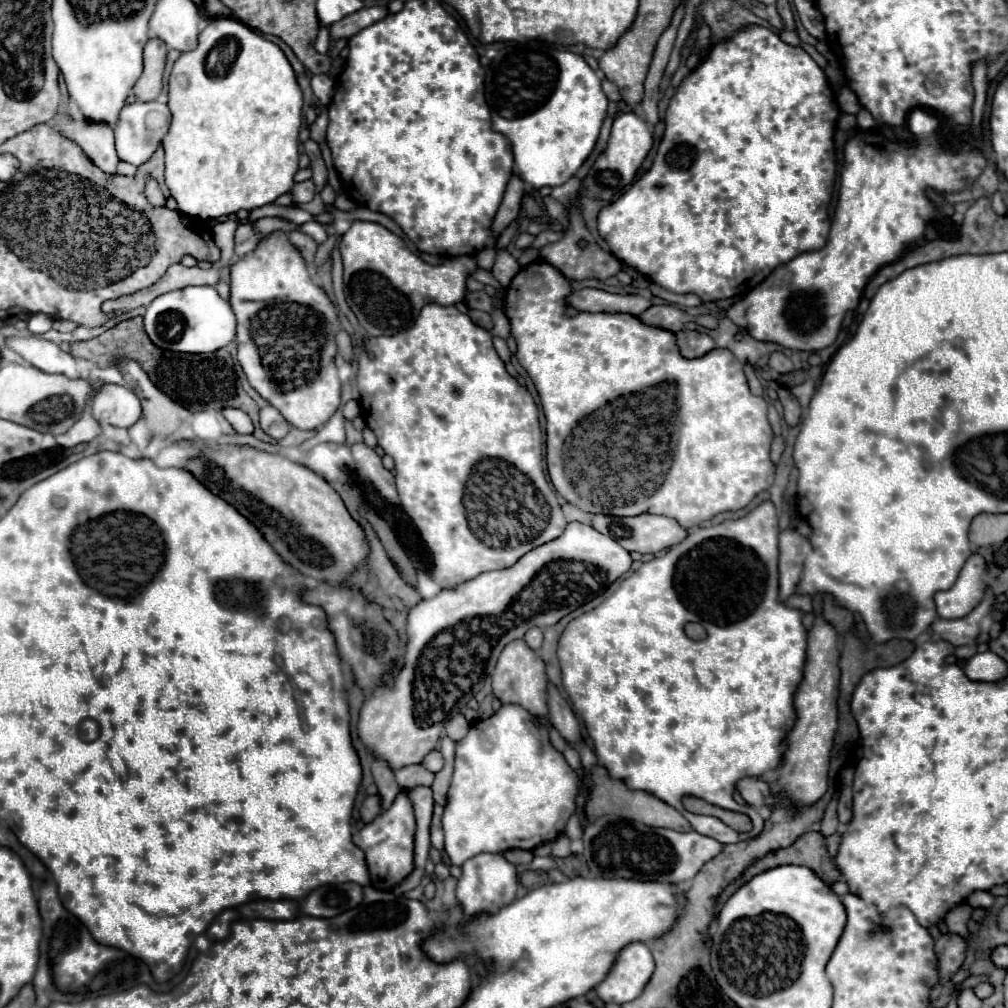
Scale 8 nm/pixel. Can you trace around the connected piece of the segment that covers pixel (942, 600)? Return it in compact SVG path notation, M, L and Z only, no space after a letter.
M973 551L967 563L963 565L955 585L935 595L937 615L943 619L961 619L971 613L987 591L987 583L983 581L987 571L989 567L985 557Z

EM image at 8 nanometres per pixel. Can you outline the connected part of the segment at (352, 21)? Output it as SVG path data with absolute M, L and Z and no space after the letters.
M377 5L375 7L365 7L357 13L351 13L351 15L343 17L341 21L333 23L331 25L331 37L333 39L349 39L355 33L359 33L361 29L377 23L379 19L383 19L387 15L389 15L387 7L377 7Z

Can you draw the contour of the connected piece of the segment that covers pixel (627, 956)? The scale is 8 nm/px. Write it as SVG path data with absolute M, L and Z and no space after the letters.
M631 943L619 953L613 971L595 987L595 991L605 1003L629 1003L643 993L653 969L655 961L651 951L643 943Z

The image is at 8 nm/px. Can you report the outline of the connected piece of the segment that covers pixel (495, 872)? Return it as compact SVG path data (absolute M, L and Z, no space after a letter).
M481 853L461 865L461 877L457 879L457 901L463 905L465 917L473 919L483 913L497 913L497 909L509 905L517 893L517 871L501 853Z

